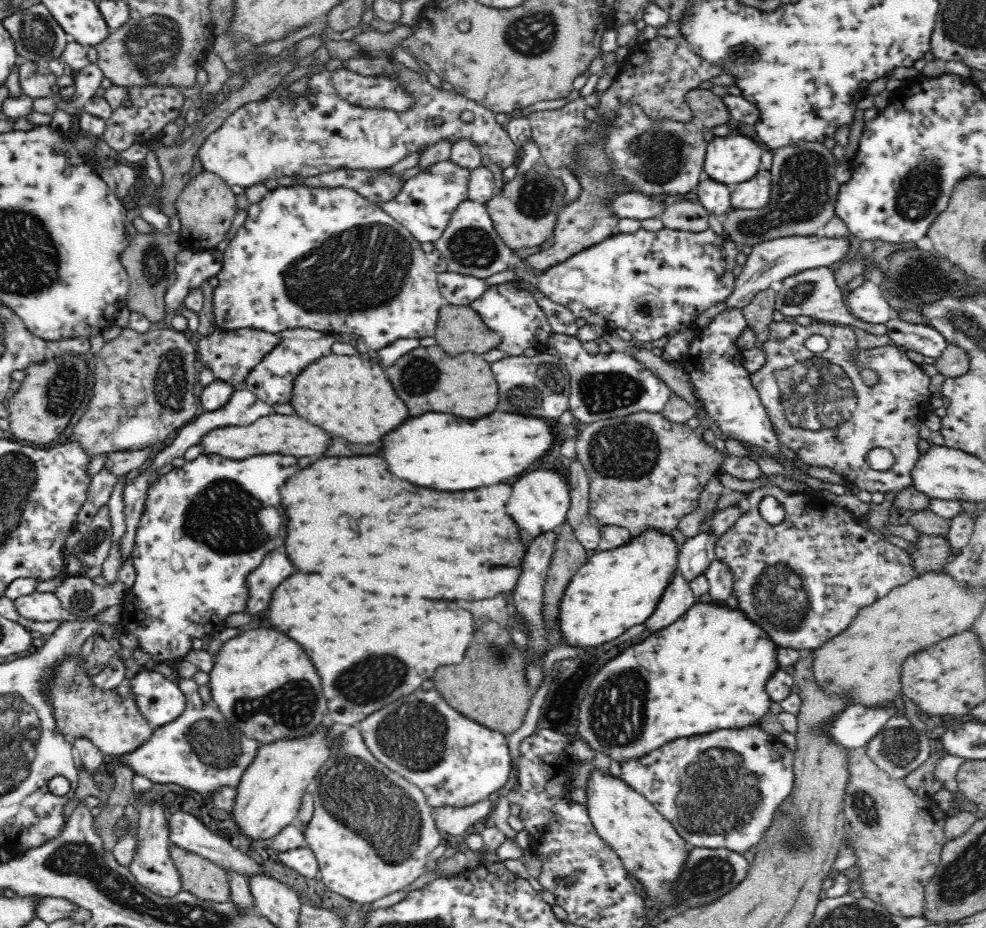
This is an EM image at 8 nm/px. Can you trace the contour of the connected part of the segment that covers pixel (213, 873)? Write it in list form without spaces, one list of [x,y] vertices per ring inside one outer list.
[[[170,845],[170,854],[181,875],[181,888],[201,900],[226,903],[231,890],[226,870],[195,852]]]

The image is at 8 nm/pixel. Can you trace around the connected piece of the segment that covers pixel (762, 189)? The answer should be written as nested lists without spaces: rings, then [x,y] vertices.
[[[760,169],[750,180],[732,187],[731,206],[744,210],[764,208],[770,200],[771,190],[771,171]]]

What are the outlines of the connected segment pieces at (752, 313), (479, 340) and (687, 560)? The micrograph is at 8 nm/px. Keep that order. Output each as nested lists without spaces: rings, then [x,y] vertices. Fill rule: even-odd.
[[[772,286],[760,291],[744,308],[741,308],[747,326],[754,331],[759,343],[769,340],[771,332],[769,326],[773,322],[777,288],[778,286]]]
[[[444,305],[439,312],[435,338],[448,354],[490,352],[503,341],[484,324],[481,316],[469,305]]]
[[[704,530],[692,538],[685,539],[678,556],[677,568],[688,584],[697,576],[704,575],[708,565],[717,560],[714,544],[716,541],[714,535],[708,535]]]

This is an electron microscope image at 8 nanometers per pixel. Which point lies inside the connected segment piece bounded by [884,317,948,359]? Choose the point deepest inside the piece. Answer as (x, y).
(922, 338)

